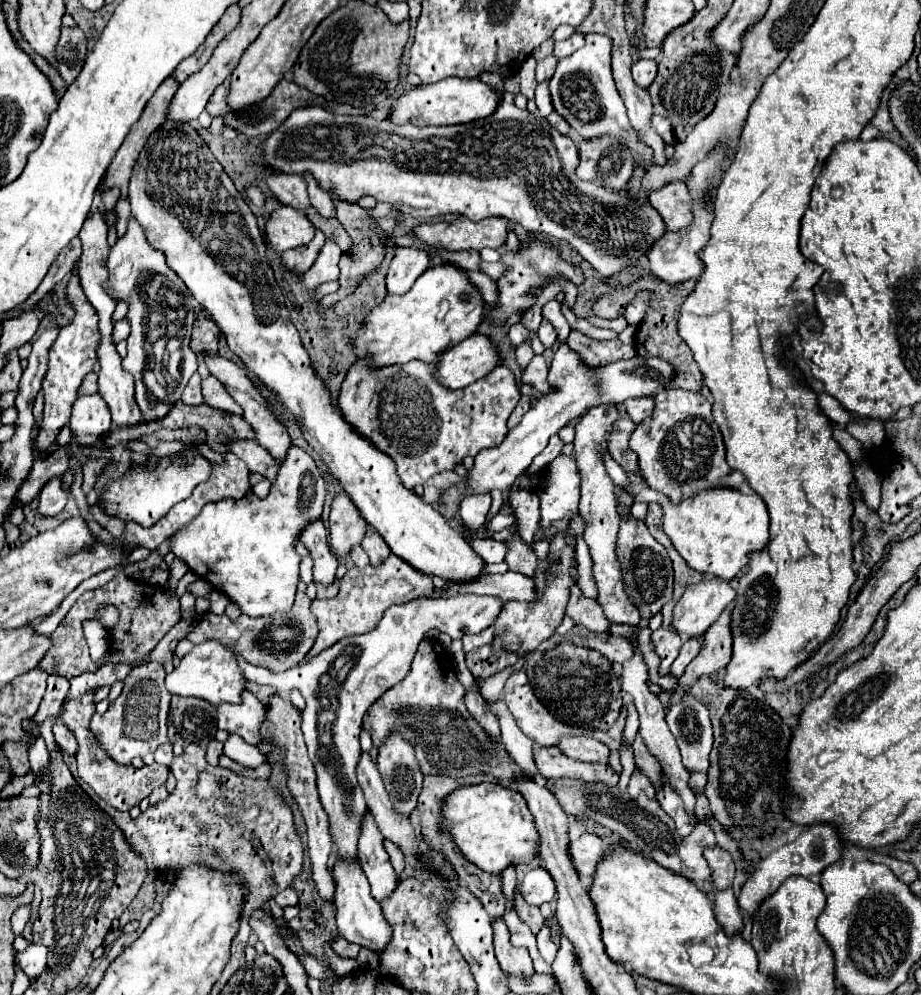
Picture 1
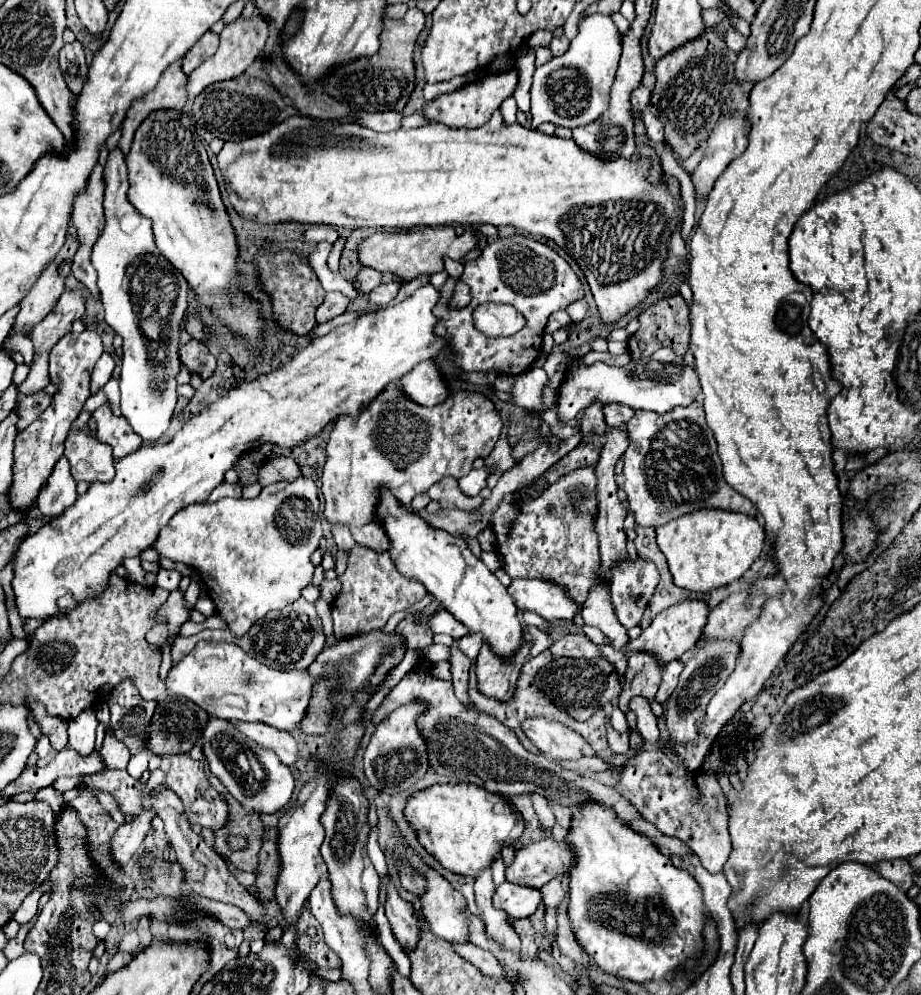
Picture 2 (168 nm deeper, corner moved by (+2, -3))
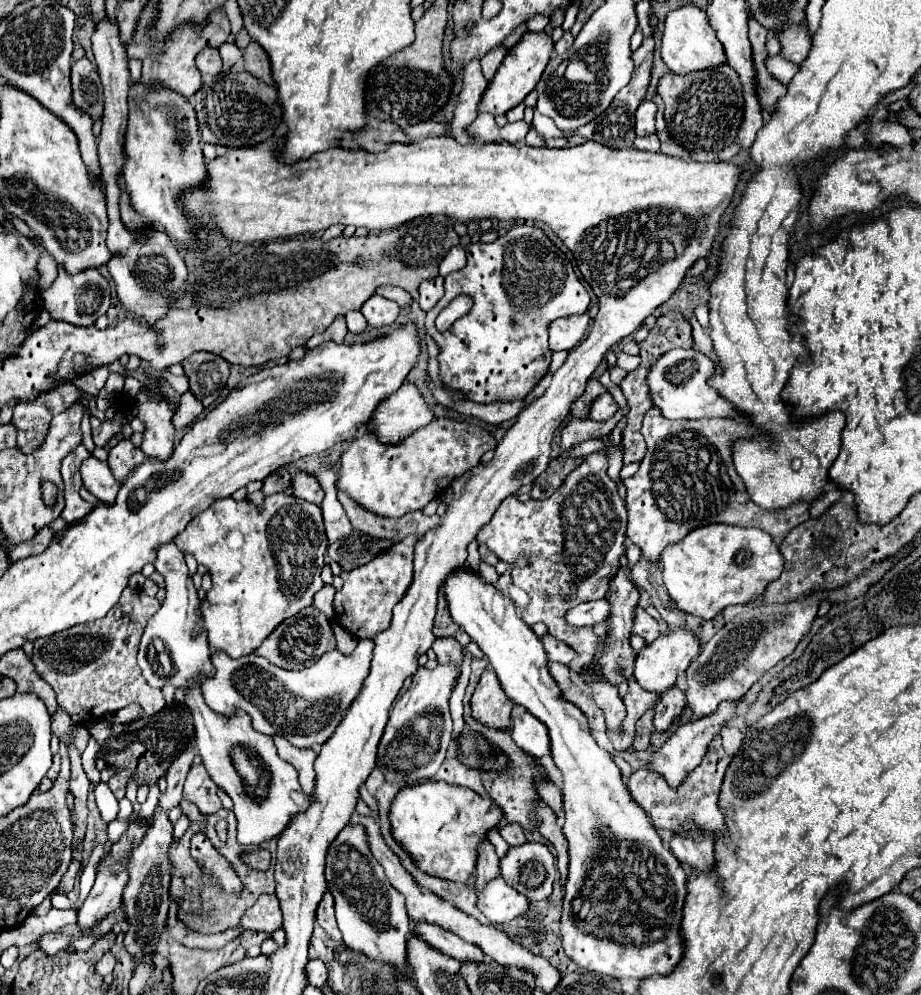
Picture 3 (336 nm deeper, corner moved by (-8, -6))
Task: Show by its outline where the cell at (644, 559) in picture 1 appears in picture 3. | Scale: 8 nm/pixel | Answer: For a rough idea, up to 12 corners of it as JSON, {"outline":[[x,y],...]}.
{"outline":[[641,606],[635,610],[633,632],[651,644],[663,636],[661,624]]}

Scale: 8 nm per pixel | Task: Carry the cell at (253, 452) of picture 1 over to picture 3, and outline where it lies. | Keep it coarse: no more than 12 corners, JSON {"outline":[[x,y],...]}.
{"outline":[[297,472],[291,494],[321,504],[325,492],[313,476]]}

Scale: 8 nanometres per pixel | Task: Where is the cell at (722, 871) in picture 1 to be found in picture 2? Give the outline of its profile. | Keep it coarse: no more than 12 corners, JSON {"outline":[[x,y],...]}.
{"outline":[[631,755],[617,791],[709,873],[729,859],[717,777]]}

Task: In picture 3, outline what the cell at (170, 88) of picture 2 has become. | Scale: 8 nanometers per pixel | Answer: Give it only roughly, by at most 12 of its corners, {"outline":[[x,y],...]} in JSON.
{"outline":[[223,8],[207,28],[179,28],[161,54],[127,44],[141,58],[142,82],[159,78],[189,98],[201,86],[195,56],[231,34]]}

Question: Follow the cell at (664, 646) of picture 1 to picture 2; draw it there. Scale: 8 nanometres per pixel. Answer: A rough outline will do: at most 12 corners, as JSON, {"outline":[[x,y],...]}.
{"outline":[[631,653],[619,709],[635,695],[653,701],[663,665],[649,653]]}

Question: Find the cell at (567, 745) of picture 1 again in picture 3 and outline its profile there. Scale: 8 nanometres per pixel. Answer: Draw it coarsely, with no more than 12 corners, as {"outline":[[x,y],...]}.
{"outline":[[529,712],[511,718],[511,738],[529,756],[549,754],[547,728]]}

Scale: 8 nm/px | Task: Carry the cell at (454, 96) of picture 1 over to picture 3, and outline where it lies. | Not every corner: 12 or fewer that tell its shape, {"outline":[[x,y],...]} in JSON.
{"outline":[[527,32],[487,86],[479,112],[505,114],[537,86],[553,56]]}

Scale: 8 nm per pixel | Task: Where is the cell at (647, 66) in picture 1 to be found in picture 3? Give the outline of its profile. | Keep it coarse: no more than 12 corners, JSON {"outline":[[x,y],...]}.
{"outline":[[643,100],[637,108],[635,134],[655,134],[653,102]]}

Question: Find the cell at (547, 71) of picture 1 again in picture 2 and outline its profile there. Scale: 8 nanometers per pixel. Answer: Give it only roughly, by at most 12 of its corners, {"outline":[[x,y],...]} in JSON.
{"outline":[[537,31],[529,37],[527,49],[549,45],[553,33]]}

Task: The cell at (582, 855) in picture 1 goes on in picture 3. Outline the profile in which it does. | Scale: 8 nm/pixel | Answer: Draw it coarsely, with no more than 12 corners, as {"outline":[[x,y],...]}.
{"outline":[[545,844],[509,848],[501,878],[529,900],[551,896]]}

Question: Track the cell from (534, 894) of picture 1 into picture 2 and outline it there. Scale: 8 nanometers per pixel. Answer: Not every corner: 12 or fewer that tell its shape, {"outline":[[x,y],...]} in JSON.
{"outline":[[505,881],[493,901],[509,917],[521,919],[543,901],[539,889]]}

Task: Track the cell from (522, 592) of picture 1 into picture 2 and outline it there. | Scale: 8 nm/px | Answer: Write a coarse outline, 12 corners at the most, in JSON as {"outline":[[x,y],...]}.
{"outline":[[513,579],[517,609],[549,621],[573,619],[577,603],[541,579]]}

